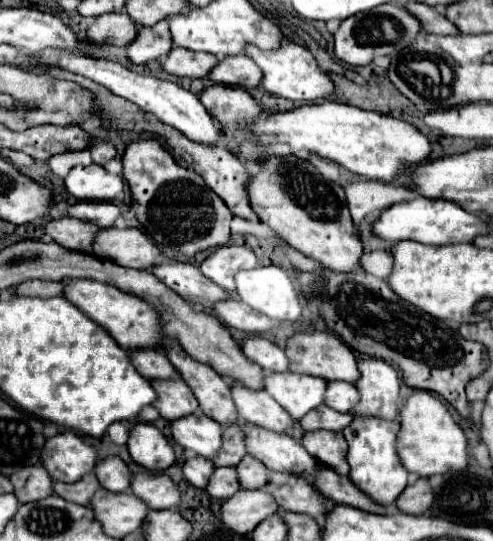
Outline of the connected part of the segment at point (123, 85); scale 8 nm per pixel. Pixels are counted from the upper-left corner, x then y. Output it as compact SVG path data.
M45 49L41 55L37 55L37 59L45 65L57 65L61 69L67 71L75 71L79 75L85 75L89 79L93 79L95 83L101 83L103 87L107 87L109 91L113 91L115 95L133 101L135 105L139 105L143 111L155 115L161 123L171 125L175 129L179 129L181 133L185 133L189 139L197 141L197 143L207 143L207 145L217 145L219 141L219 131L215 125L215 119L205 111L205 107L201 105L199 97L185 91L183 87L171 83L171 81L163 81L163 79L155 79L155 77L145 77L145 75L137 75L129 69L125 69L119 63L113 61L105 61L105 59L91 59L85 55L69 55L69 53L57 53L57 51L49 51Z

